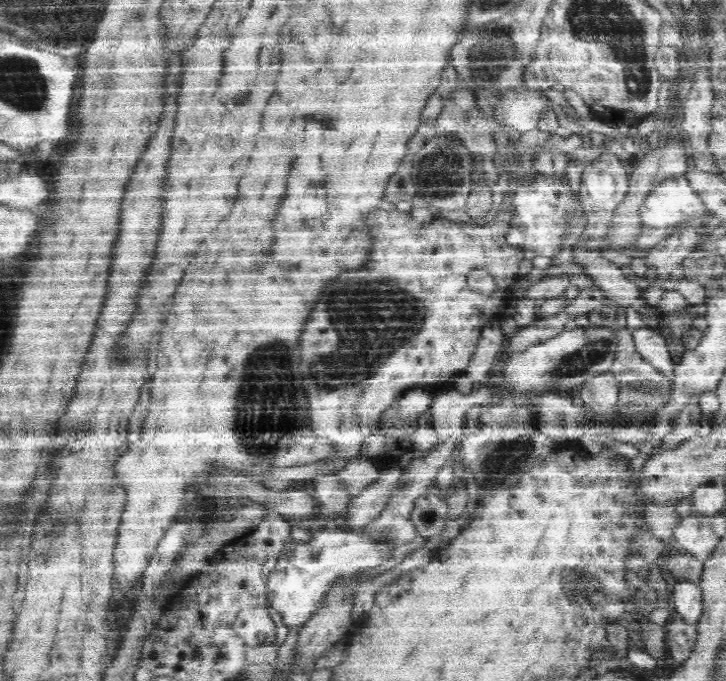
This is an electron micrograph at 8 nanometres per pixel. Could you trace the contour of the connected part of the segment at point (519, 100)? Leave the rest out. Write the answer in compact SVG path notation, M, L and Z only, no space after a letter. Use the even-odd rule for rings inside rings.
M526 88L508 92L508 96L504 96L499 106L495 112L497 120L516 126L522 133L538 128L538 121L545 110L548 108L556 110L556 105L552 103L548 94L534 90L530 92L530 89Z

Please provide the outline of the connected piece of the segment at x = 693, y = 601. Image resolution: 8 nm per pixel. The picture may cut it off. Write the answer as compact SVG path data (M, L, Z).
M688 582L675 583L673 590L673 610L679 619L697 625L703 615L703 594L700 585Z

